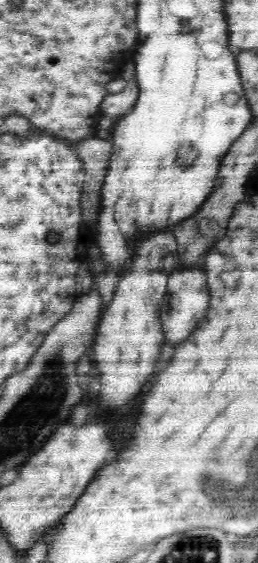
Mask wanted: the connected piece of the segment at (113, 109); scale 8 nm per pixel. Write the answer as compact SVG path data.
M129 61L123 67L121 78L125 80L126 86L117 94L109 94L103 99L100 106L101 116L105 118L121 118L133 108L138 97L138 86L135 81L135 65Z

